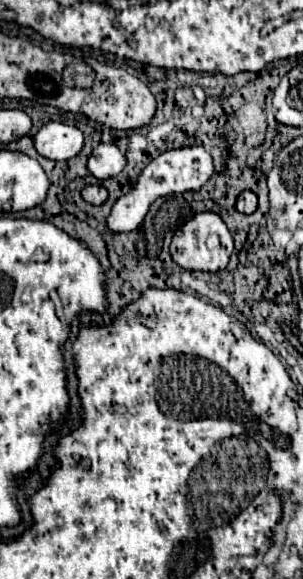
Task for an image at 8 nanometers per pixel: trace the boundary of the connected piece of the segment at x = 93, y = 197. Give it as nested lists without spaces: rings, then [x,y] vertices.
[[[87,186],[83,192],[81,192],[83,200],[93,204],[93,206],[101,206],[107,202],[107,190],[103,186]]]

